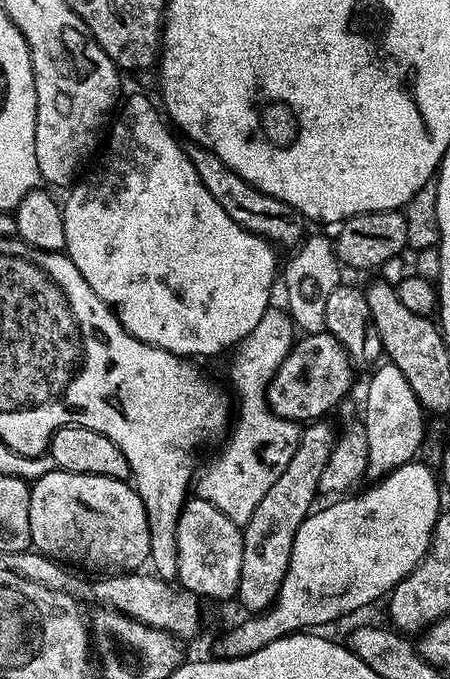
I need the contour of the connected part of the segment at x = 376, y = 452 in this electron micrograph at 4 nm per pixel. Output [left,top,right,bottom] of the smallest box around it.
[362,362,426,478]

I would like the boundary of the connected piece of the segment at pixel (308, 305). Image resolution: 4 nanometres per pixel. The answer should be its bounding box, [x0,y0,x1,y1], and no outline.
[282,235,342,333]

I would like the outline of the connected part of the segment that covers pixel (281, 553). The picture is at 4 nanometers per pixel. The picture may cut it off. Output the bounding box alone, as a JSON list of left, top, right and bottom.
[236,418,338,613]

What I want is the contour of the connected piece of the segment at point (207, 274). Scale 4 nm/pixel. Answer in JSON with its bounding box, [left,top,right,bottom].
[62,96,278,358]

